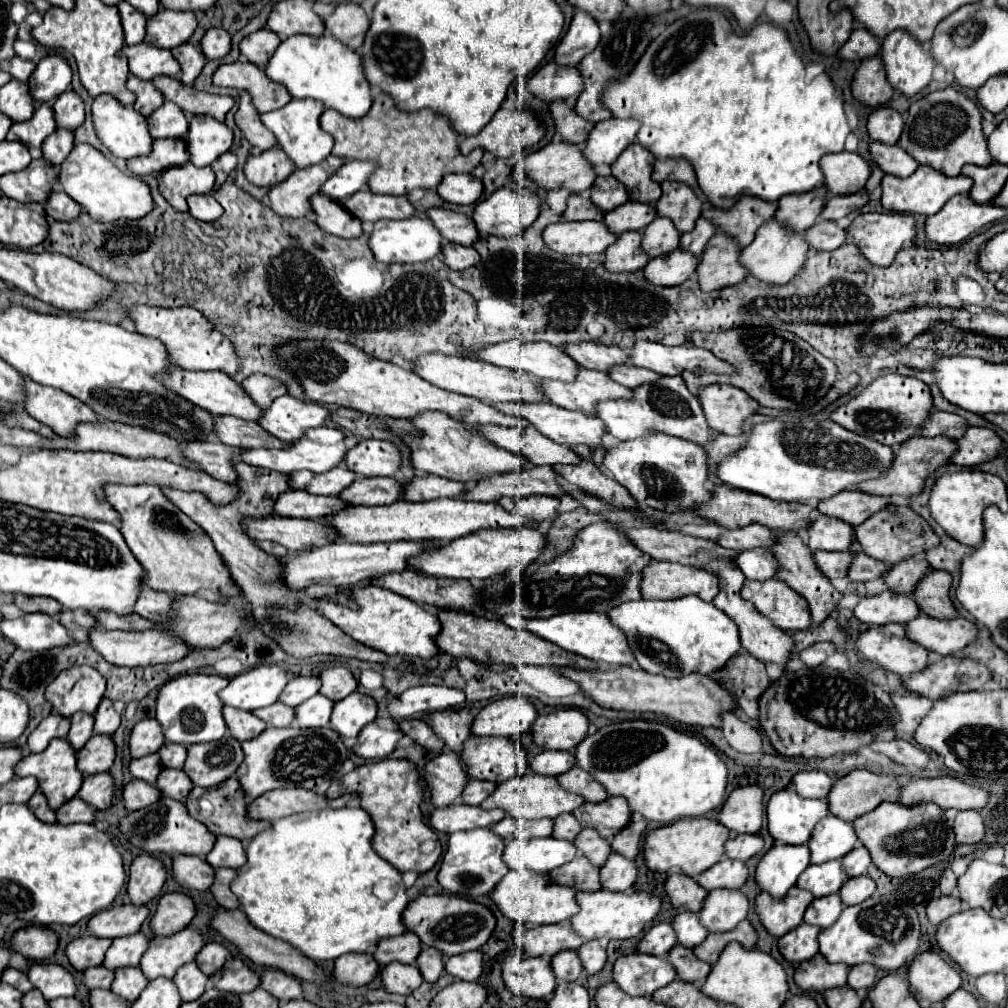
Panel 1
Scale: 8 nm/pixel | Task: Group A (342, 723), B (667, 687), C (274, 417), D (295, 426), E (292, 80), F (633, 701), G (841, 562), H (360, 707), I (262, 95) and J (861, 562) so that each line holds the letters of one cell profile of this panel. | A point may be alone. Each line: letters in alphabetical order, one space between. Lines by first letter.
A H
B F
C D
E
G
I
J

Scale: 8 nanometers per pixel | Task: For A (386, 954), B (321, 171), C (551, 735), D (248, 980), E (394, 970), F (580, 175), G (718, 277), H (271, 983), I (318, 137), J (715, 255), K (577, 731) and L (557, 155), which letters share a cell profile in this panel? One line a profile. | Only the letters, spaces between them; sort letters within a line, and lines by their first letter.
A
B
C K
D
E
F L
G J
H
I

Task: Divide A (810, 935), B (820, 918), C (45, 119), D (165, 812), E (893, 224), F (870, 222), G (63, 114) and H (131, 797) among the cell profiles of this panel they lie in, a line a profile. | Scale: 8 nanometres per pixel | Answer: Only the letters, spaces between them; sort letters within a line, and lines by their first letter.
A
B
C
D
E F
G
H

